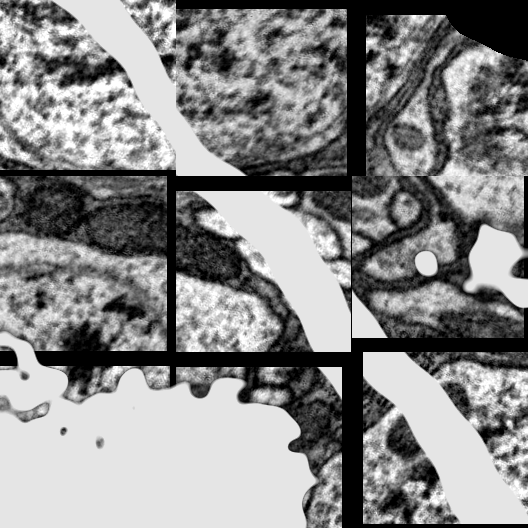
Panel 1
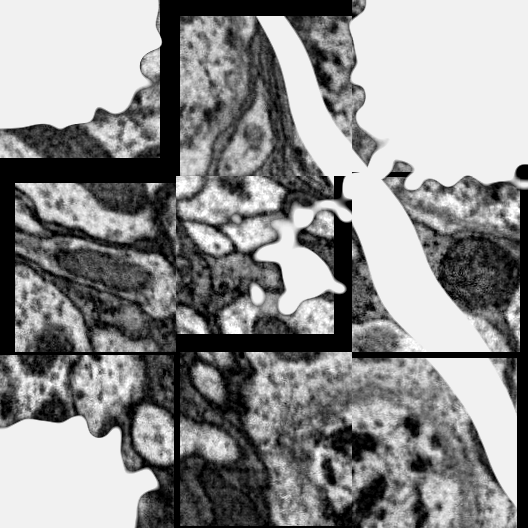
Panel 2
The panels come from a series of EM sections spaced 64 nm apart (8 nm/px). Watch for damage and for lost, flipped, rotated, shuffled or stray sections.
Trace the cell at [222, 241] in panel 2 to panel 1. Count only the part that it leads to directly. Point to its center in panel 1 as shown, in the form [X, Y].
[344, 274]

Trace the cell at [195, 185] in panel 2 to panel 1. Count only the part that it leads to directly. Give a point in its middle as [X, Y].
[406, 210]

